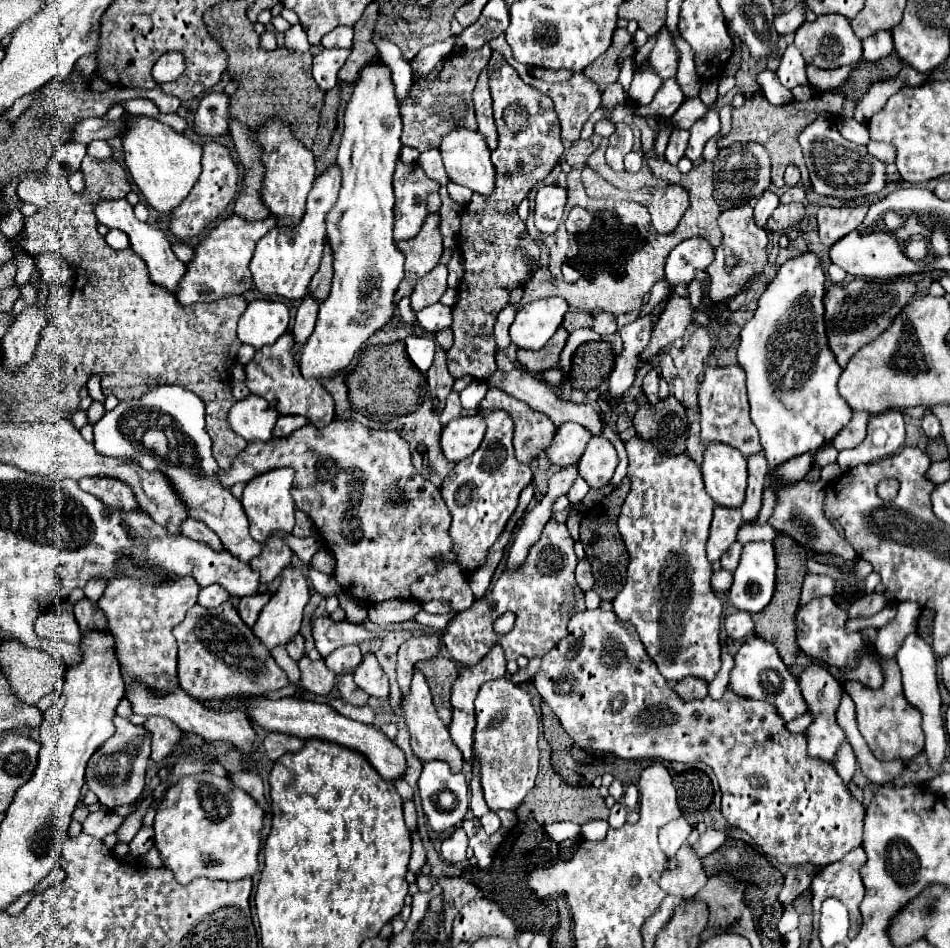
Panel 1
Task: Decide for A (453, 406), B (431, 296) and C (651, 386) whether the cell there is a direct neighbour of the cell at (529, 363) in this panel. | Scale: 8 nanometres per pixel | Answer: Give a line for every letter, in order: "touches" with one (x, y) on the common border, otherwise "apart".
A: apart
B: apart
C: apart

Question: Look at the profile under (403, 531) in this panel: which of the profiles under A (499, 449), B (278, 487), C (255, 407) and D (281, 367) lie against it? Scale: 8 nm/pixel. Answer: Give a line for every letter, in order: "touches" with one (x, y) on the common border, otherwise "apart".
A: touches (450, 540)
B: touches (291, 484)
C: touches (260, 441)
D: touches (323, 426)

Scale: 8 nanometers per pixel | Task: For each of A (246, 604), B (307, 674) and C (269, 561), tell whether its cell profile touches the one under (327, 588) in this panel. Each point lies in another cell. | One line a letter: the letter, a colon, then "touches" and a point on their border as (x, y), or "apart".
A: apart
B: apart
C: apart

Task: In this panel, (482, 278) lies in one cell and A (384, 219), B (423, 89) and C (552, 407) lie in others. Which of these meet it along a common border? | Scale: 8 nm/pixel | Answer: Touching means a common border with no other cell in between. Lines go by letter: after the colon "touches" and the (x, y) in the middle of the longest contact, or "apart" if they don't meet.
A: apart
B: touches (488, 60)
C: touches (490, 375)

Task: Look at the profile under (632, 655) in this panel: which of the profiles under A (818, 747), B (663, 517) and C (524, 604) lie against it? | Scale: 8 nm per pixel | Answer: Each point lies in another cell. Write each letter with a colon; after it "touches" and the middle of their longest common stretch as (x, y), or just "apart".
A: touches (815, 756)
B: touches (643, 645)
C: touches (567, 631)

